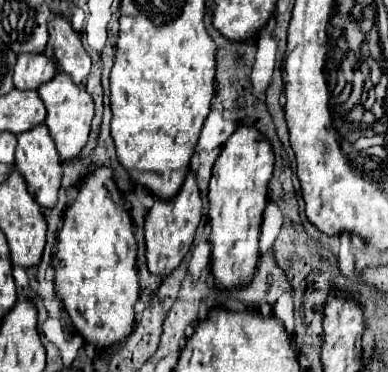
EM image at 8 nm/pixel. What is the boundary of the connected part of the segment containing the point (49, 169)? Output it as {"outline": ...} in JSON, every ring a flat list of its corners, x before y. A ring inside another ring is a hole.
{"outline":[[38,125,26,133,18,135,18,147,16,147,16,169,26,181,28,193,34,197,34,201,42,209,52,209,58,203,58,191,60,191,60,179,62,179,62,167,58,151,54,149,54,141,50,141,50,133,46,125]]}

